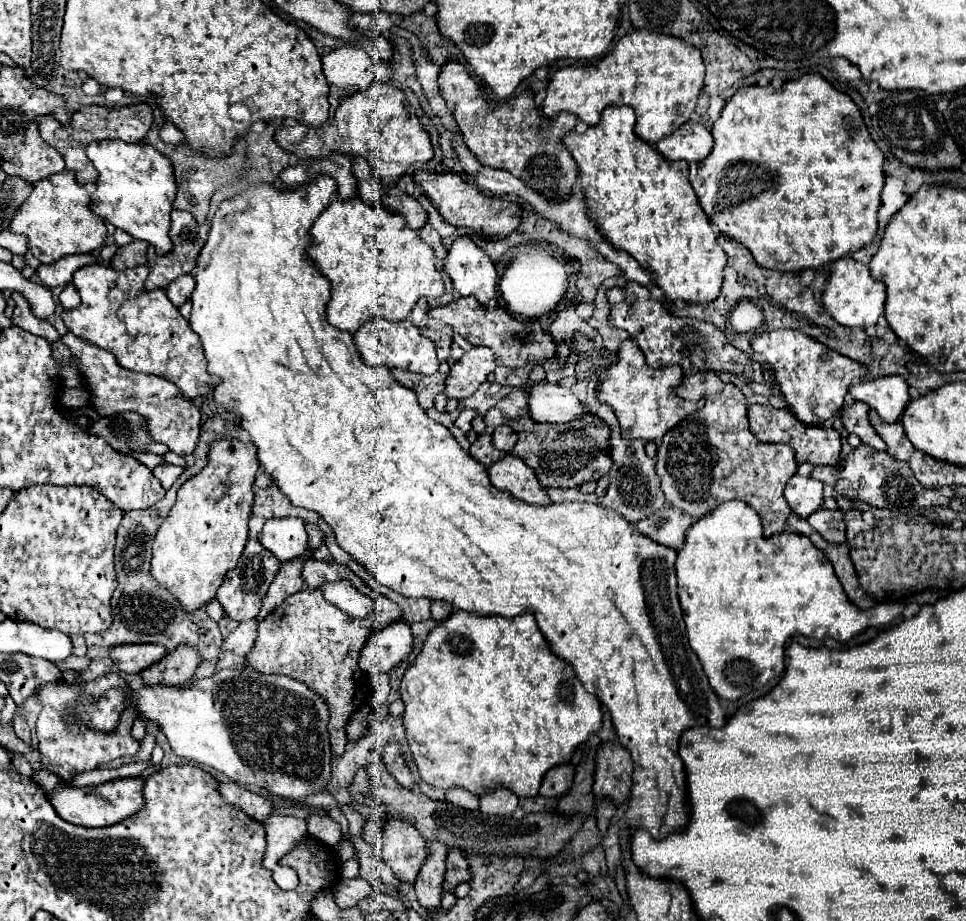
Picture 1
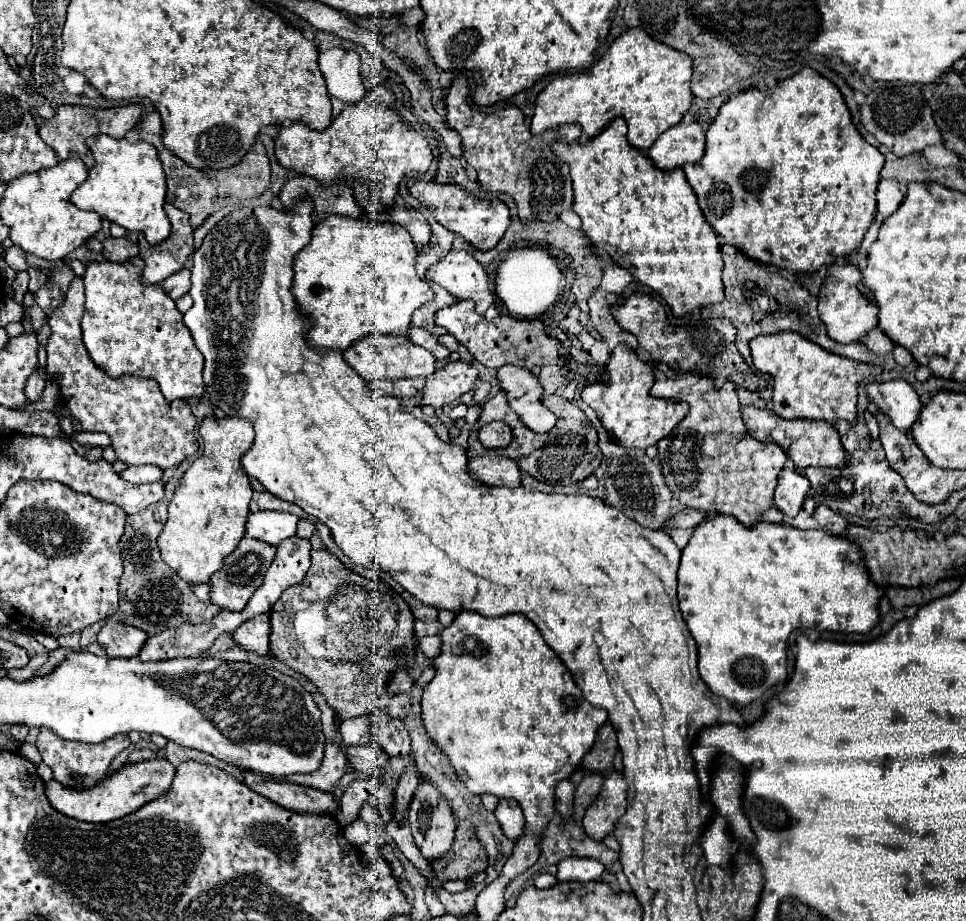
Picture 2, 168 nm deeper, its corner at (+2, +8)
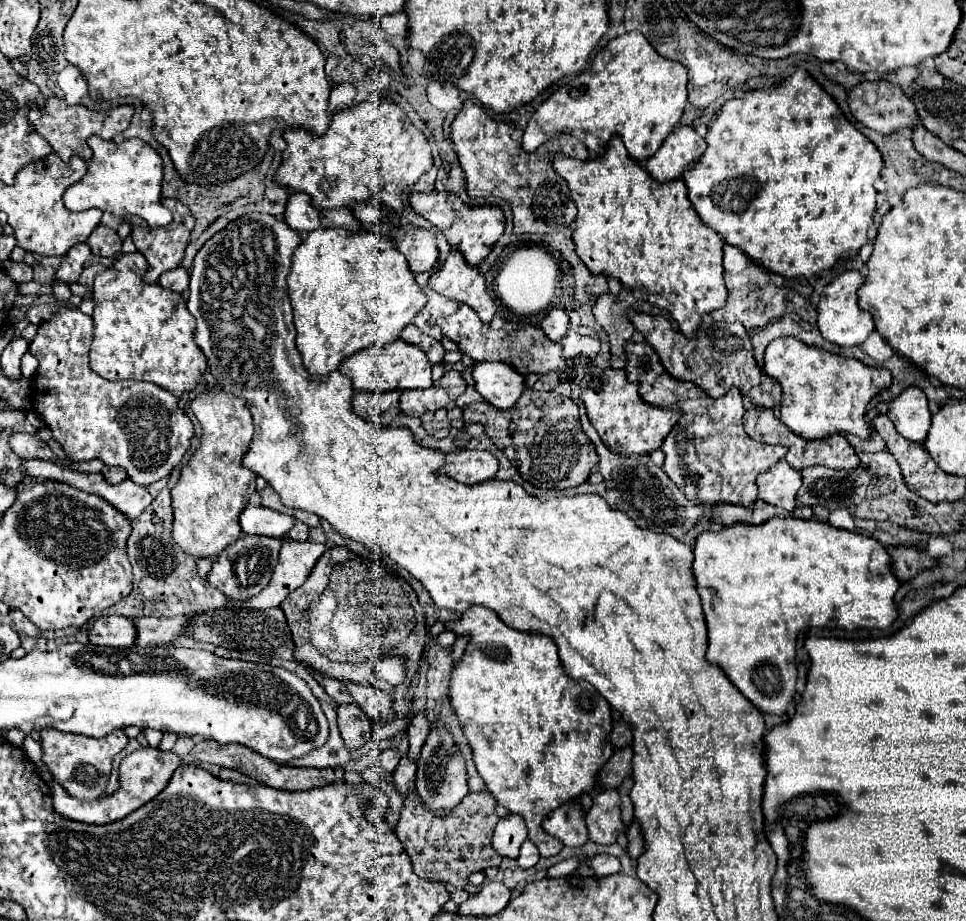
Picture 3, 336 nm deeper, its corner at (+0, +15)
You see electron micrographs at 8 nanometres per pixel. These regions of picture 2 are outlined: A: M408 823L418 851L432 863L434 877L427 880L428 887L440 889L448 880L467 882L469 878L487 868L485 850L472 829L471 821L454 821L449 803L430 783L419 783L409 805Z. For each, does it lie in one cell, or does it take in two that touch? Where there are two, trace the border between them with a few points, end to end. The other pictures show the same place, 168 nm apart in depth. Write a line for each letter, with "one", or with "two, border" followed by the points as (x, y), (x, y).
A: two, border (458, 821), (450, 847), (442, 856), (431, 862)

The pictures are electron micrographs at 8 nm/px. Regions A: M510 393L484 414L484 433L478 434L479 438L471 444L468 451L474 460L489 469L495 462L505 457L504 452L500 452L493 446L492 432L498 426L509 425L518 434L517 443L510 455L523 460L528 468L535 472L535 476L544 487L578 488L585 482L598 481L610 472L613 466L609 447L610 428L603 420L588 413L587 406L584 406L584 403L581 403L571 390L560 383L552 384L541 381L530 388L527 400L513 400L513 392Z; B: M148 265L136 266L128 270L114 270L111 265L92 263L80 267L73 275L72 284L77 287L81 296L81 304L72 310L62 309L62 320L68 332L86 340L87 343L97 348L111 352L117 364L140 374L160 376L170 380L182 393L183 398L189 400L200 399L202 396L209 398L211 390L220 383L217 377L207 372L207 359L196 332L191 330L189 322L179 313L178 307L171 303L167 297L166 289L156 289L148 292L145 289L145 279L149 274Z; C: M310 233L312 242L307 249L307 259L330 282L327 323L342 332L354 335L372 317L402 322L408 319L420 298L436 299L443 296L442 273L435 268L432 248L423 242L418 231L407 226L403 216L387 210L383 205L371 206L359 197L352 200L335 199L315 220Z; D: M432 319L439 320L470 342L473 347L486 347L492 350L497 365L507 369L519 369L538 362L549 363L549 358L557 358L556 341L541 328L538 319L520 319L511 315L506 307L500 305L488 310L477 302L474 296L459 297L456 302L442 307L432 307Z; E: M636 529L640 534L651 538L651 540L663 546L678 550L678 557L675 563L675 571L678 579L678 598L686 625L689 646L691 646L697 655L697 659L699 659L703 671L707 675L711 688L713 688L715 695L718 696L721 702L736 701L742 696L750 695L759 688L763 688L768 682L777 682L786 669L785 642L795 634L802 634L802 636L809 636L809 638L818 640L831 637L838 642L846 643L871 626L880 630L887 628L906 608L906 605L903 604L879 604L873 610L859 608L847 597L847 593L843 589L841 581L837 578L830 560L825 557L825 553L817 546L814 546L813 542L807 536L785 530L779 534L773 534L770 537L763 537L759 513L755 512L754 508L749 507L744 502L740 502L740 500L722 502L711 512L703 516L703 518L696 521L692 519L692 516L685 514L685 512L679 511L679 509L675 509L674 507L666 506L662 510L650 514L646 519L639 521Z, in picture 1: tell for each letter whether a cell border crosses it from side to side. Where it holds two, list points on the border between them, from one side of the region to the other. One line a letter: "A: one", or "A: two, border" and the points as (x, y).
A: two, border (527, 400), (526, 410), (528, 415), (539, 423), (565, 423), (582, 412), (586, 412)
B: one
C: one
D: one
E: two, border (694, 521), (686, 532), (679, 549)

